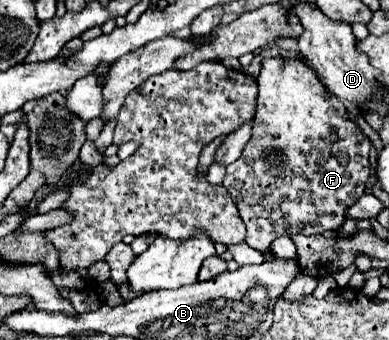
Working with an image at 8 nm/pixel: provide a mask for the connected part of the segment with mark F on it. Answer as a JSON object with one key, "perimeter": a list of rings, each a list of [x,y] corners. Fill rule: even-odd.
{"perimeter":[[[266,58],[262,62],[258,90],[252,136],[246,142],[242,156],[226,168],[222,186],[230,192],[240,218],[246,224],[246,244],[266,254],[270,244],[280,236],[292,236],[298,232],[306,236],[322,234],[326,230],[338,230],[344,224],[346,208],[356,204],[370,178],[368,152],[372,144],[358,132],[352,120],[344,118],[346,106],[338,98],[324,98],[324,88],[318,76],[298,58]]]}

